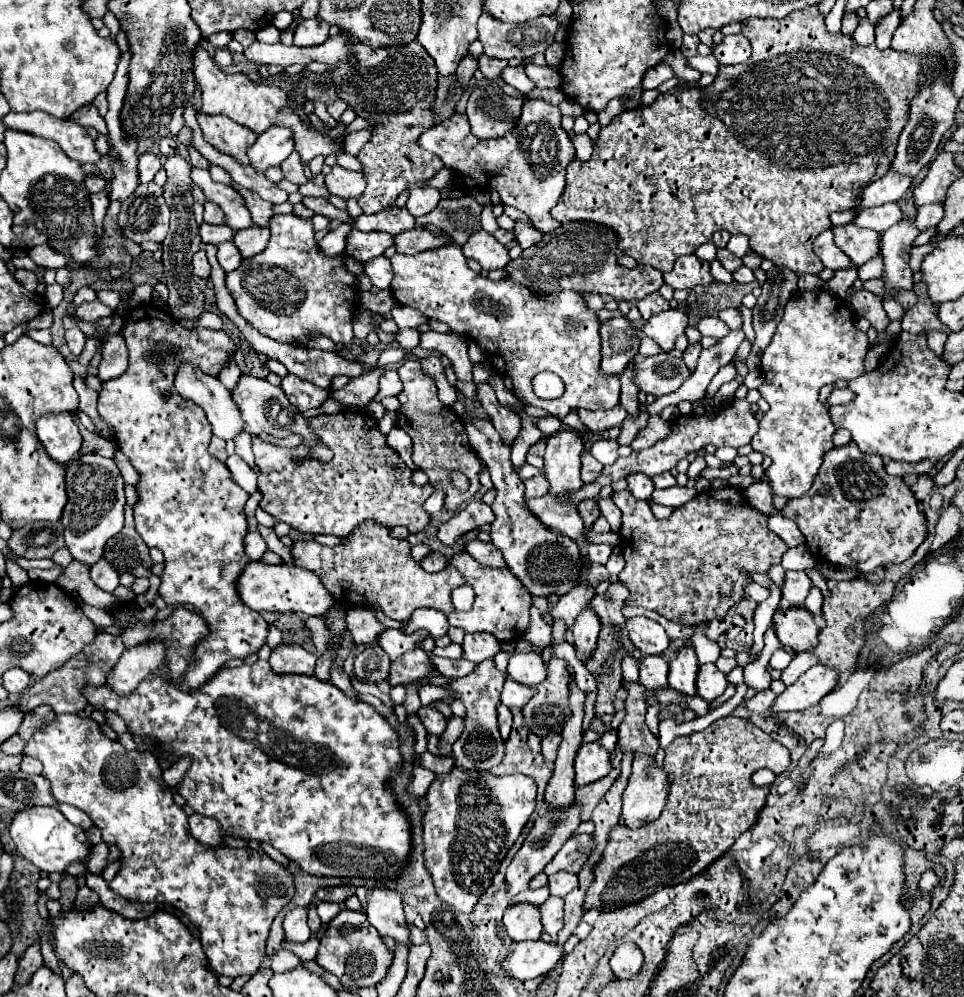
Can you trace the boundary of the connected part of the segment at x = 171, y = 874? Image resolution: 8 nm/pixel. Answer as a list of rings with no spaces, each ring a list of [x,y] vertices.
[[[58,714],[56,720],[48,726],[48,728],[42,728],[40,732],[36,732],[28,744],[26,744],[26,750],[24,750],[26,756],[36,756],[42,764],[44,764],[44,776],[50,780],[52,784],[52,794],[58,802],[66,802],[70,806],[76,806],[80,810],[84,810],[92,820],[94,824],[102,830],[102,838],[104,842],[108,844],[116,844],[120,846],[122,850],[122,856],[120,856],[120,862],[122,862],[122,868],[120,872],[116,874],[116,878],[110,882],[110,888],[130,900],[130,902],[154,902],[154,904],[168,904],[172,908],[176,908],[178,912],[182,912],[184,916],[190,918],[190,922],[200,930],[200,942],[202,942],[202,948],[206,952],[206,958],[208,958],[208,964],[210,968],[216,972],[216,974],[222,974],[222,976],[230,976],[230,978],[238,978],[238,976],[252,976],[256,974],[256,970],[260,968],[264,956],[266,956],[266,938],[268,938],[268,932],[270,932],[270,924],[274,922],[276,914],[290,902],[290,898],[294,896],[294,884],[292,884],[292,874],[288,870],[284,870],[280,864],[276,864],[268,854],[264,852],[256,852],[256,850],[250,850],[250,848],[230,848],[230,846],[224,846],[224,848],[204,848],[202,844],[198,844],[194,838],[189,834],[188,816],[186,812],[174,804],[174,798],[172,798],[172,792],[170,788],[164,784],[162,780],[162,770],[158,766],[158,760],[152,752],[128,752],[118,740],[110,740],[108,736],[102,734],[98,722],[94,722],[92,718],[80,718],[78,714]]]

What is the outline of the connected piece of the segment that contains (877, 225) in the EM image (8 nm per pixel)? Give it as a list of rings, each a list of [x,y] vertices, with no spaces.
[[[884,204],[858,214],[856,224],[860,228],[872,228],[876,232],[886,232],[890,226],[902,220],[902,210],[898,204]]]

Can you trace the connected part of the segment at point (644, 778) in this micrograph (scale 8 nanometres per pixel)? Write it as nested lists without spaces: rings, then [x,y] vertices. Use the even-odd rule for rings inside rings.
[[[636,756],[636,760],[632,764],[630,782],[628,782],[628,786],[624,790],[624,796],[622,796],[624,826],[626,828],[642,828],[644,824],[650,824],[652,820],[656,820],[660,816],[664,804],[666,804],[666,796],[668,796],[666,772],[654,764],[654,758]]]

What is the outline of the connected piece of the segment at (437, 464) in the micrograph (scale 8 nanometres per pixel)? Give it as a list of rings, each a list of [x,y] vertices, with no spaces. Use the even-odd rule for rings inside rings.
[[[408,360],[398,368],[400,380],[404,384],[404,390],[398,394],[400,400],[400,410],[398,410],[398,426],[406,428],[410,426],[410,438],[414,442],[414,454],[412,460],[416,466],[420,466],[428,476],[430,484],[446,492],[446,506],[444,510],[456,510],[462,502],[466,502],[472,494],[478,492],[480,482],[478,482],[478,472],[482,470],[480,458],[468,444],[468,436],[464,432],[464,422],[460,416],[456,416],[450,408],[446,408],[438,396],[436,396],[436,384],[430,376],[426,376],[420,368],[418,360]],[[460,472],[468,476],[470,488],[468,490],[458,490],[452,484],[450,474]]]

